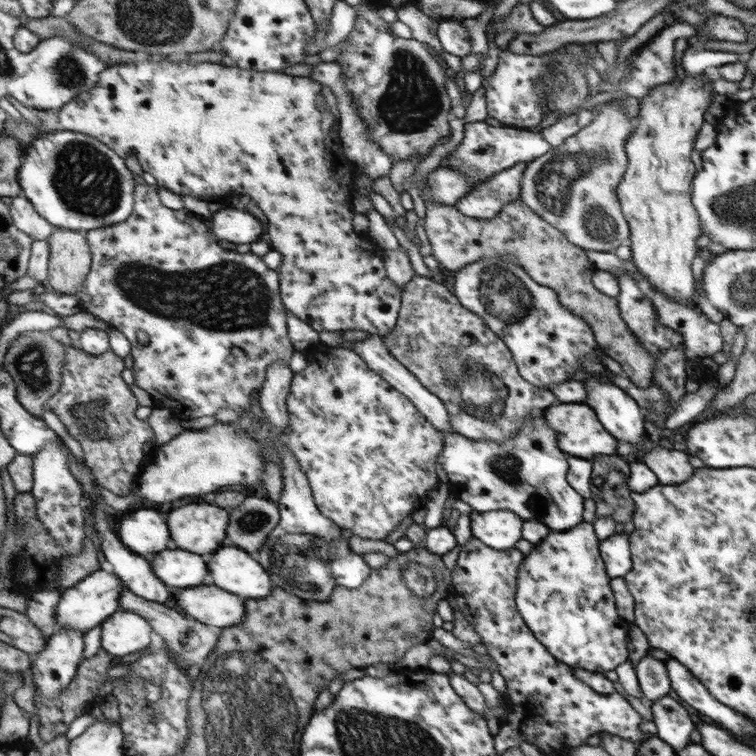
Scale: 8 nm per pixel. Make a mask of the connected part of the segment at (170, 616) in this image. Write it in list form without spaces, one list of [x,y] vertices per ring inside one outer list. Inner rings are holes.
[[[124,589],[121,595],[121,609],[127,612],[143,615],[166,641],[168,649],[172,655],[180,661],[184,667],[190,665],[202,665],[208,660],[208,656],[214,652],[214,648],[220,641],[220,628],[209,626],[195,620],[194,618],[184,615],[177,608],[168,608],[160,602],[150,601],[146,598],[137,596],[130,589]]]

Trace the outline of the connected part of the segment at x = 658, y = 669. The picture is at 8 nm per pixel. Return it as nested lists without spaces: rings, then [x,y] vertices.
[[[646,654],[640,664],[635,667],[642,700],[646,705],[664,698],[672,690],[665,662],[649,655]]]

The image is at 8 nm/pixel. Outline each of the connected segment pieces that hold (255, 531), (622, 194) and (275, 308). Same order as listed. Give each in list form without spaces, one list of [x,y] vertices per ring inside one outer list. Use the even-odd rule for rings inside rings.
[[[247,497],[233,508],[232,526],[228,526],[227,543],[257,554],[272,529],[280,522],[278,506],[270,499]]]
[[[685,74],[684,79],[678,80],[674,78],[672,82],[664,82],[664,84],[658,84],[654,86],[644,98],[640,99],[640,114],[636,118],[635,128],[633,134],[625,145],[625,152],[627,155],[628,165],[622,182],[617,185],[616,195],[619,198],[620,206],[622,207],[622,213],[629,226],[630,240],[631,240],[631,260],[638,272],[648,278],[648,282],[658,288],[658,292],[662,292],[664,296],[668,298],[674,298],[674,300],[690,300],[696,292],[696,282],[694,282],[694,271],[692,271],[694,258],[696,258],[696,240],[700,236],[700,217],[698,217],[698,211],[695,209],[694,202],[690,202],[690,186],[694,186],[692,180],[694,179],[694,164],[690,160],[690,152],[692,152],[692,146],[694,146],[694,138],[698,136],[699,129],[704,123],[704,111],[708,109],[710,101],[712,101],[712,82],[710,78],[702,74],[702,76],[688,76]]]
[[[142,184],[135,191],[135,213],[119,225],[107,226],[87,232],[87,237],[91,243],[94,255],[94,266],[92,272],[88,275],[88,281],[80,287],[78,296],[81,297],[83,309],[92,313],[97,318],[104,320],[110,326],[120,330],[132,344],[132,355],[136,359],[133,369],[136,386],[146,390],[153,398],[154,408],[168,408],[175,412],[175,416],[182,421],[196,420],[204,416],[216,416],[220,409],[226,408],[237,413],[248,412],[252,399],[260,394],[258,390],[262,389],[264,380],[267,378],[267,367],[272,366],[274,362],[286,362],[289,364],[294,347],[288,338],[286,330],[286,314],[284,306],[278,294],[278,273],[267,268],[260,256],[251,254],[238,254],[236,251],[224,250],[218,243],[219,239],[212,232],[212,223],[201,220],[199,217],[188,211],[174,210],[166,206],[160,197],[160,186],[150,186]],[[138,332],[146,332],[149,336],[149,343],[142,344]],[[238,346],[246,352],[246,360],[238,360],[232,355],[232,348]]]

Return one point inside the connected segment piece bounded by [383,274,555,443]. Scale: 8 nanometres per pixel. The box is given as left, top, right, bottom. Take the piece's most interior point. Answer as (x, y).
(451, 350)

